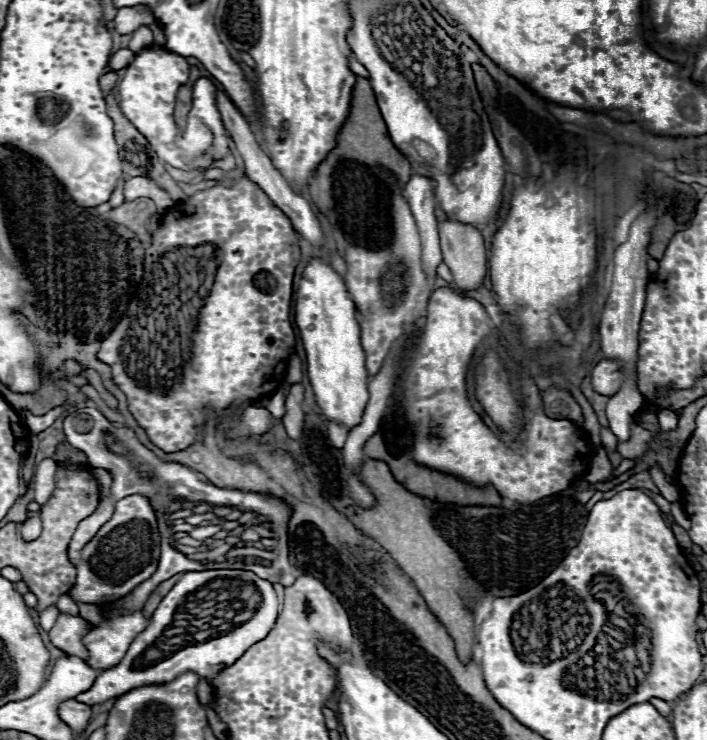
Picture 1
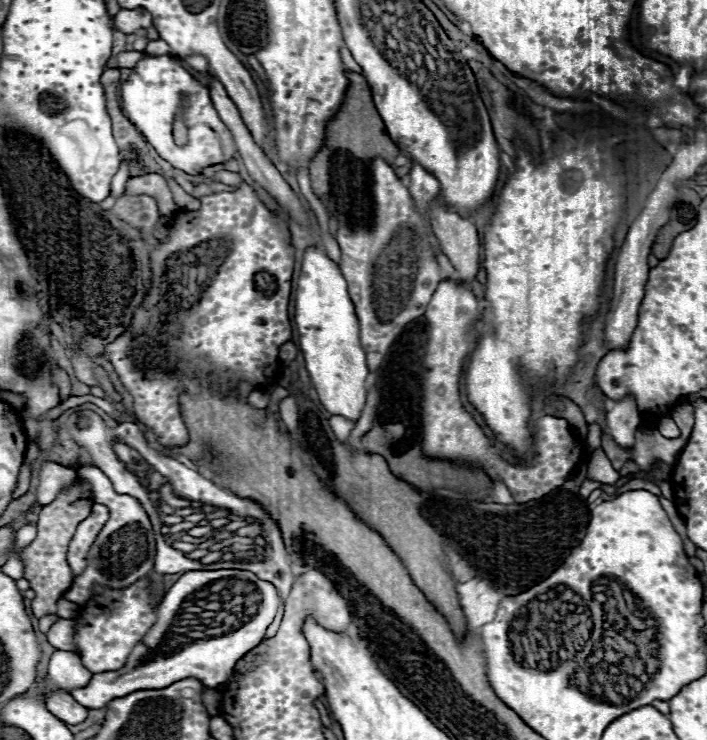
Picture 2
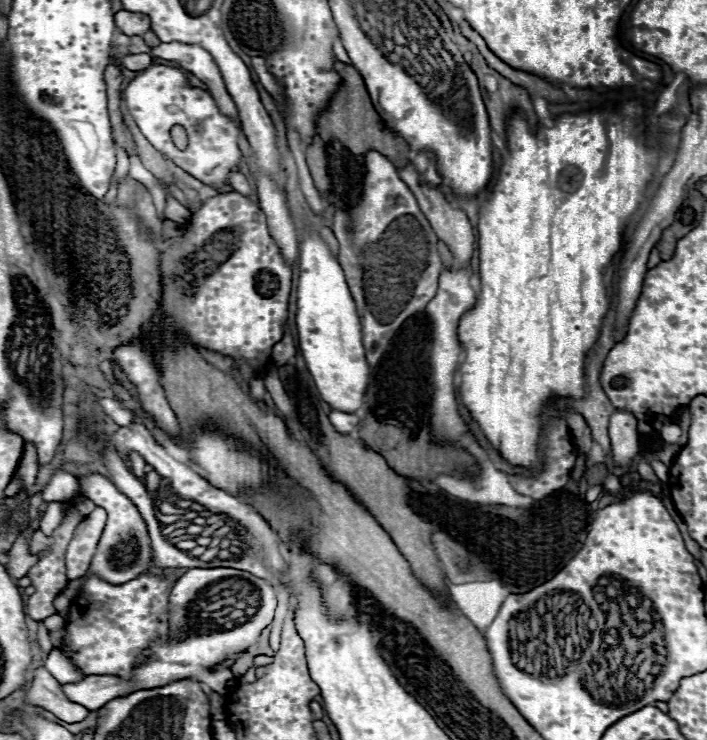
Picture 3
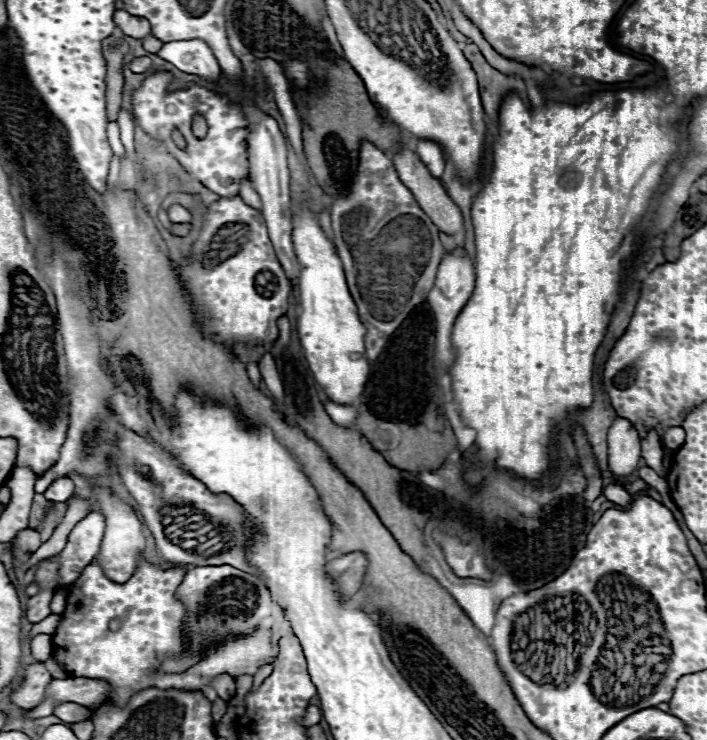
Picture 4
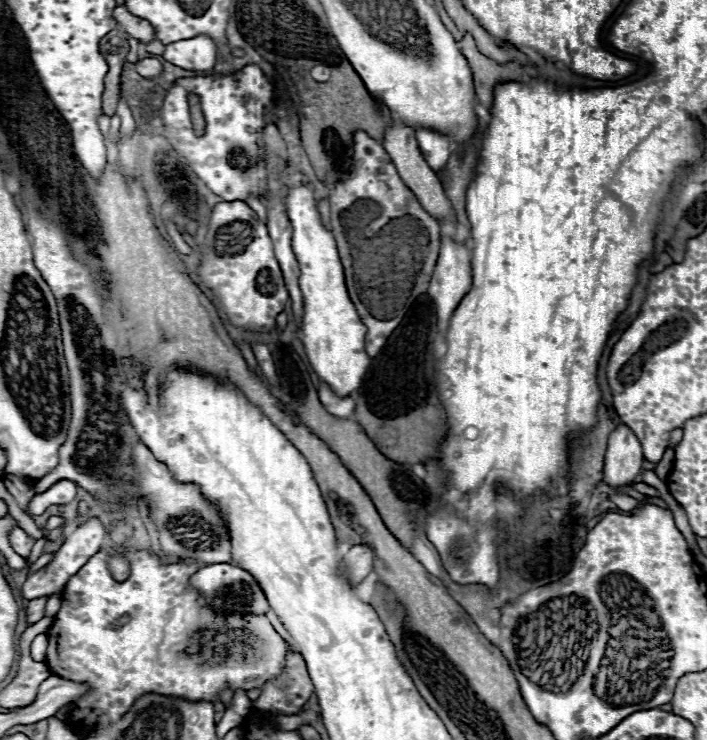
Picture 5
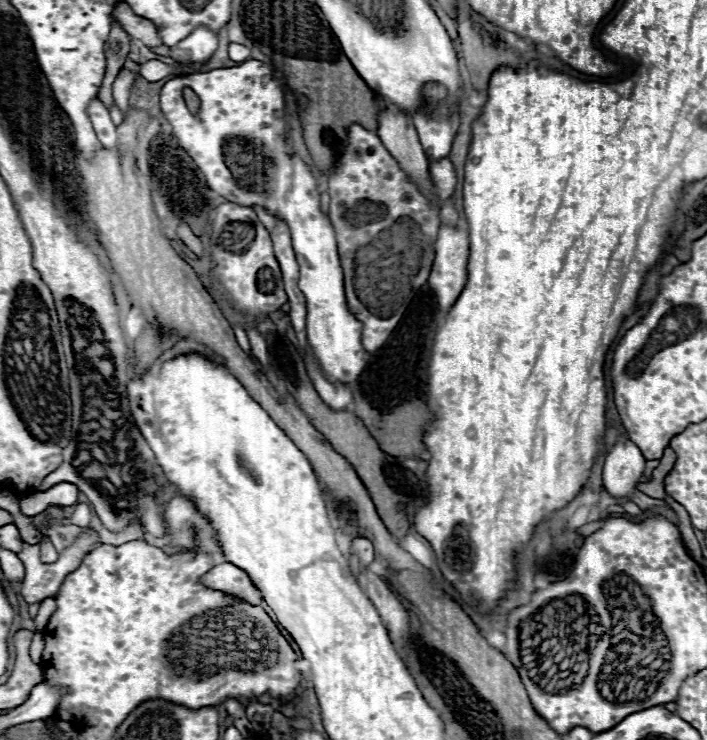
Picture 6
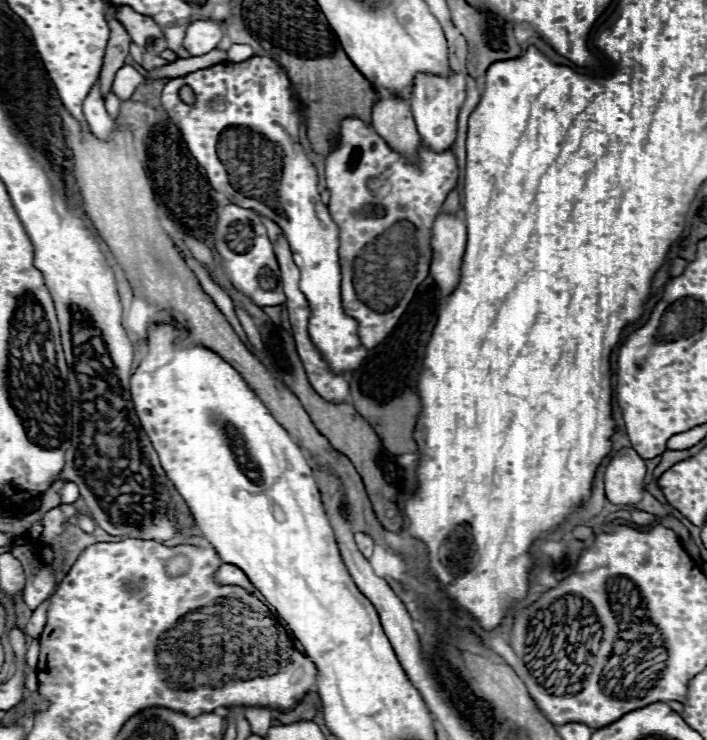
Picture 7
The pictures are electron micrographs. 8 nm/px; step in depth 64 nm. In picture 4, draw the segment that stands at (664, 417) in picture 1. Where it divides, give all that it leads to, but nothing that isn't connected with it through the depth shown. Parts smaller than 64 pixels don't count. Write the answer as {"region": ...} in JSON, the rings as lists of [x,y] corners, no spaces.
{"region":[[[674,426],[674,428],[668,428],[666,436],[664,436],[665,446],[668,450],[676,451],[685,440],[685,431],[680,426]]]}

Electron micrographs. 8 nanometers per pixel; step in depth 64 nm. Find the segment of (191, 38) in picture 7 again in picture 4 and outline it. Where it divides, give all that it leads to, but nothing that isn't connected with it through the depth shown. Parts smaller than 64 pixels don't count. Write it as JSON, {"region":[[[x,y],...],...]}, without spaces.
{"region":[[[178,40],[168,42],[158,52],[160,58],[174,64],[182,72],[196,74],[204,80],[218,80],[220,76],[220,64],[216,62],[216,56],[212,54],[210,46],[204,40]]]}

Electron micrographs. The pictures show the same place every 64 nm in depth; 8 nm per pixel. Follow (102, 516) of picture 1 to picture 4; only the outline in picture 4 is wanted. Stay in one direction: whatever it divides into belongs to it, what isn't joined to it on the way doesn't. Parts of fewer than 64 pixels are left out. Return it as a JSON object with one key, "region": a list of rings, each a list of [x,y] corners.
{"region":[[[88,514],[70,532],[64,550],[58,554],[58,588],[72,584],[96,558],[104,538],[102,514]]]}

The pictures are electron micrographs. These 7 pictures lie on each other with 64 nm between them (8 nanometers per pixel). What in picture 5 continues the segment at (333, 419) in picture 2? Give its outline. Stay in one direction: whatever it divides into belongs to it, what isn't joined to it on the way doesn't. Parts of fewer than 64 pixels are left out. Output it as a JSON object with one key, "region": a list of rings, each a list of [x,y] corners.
{"region":[[[320,382],[320,388],[318,388],[318,396],[322,400],[322,404],[326,406],[326,410],[334,416],[340,416],[340,418],[350,418],[352,416],[352,410],[354,410],[354,398],[352,396],[344,396],[340,398],[336,392],[330,390],[328,384]]]}

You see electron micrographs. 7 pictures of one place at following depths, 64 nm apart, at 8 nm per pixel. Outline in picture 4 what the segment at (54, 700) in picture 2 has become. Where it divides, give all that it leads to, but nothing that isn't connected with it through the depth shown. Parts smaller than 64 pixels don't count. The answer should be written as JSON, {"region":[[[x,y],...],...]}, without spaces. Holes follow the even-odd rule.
{"region":[[[28,664],[24,670],[24,680],[8,696],[10,704],[16,704],[24,710],[38,706],[44,700],[44,690],[50,680],[52,676],[44,664]],[[64,702],[64,704],[56,706],[54,716],[58,716],[62,722],[74,724],[74,722],[80,722],[80,720],[88,720],[90,712],[88,712],[86,706],[76,706],[74,702]]]}

